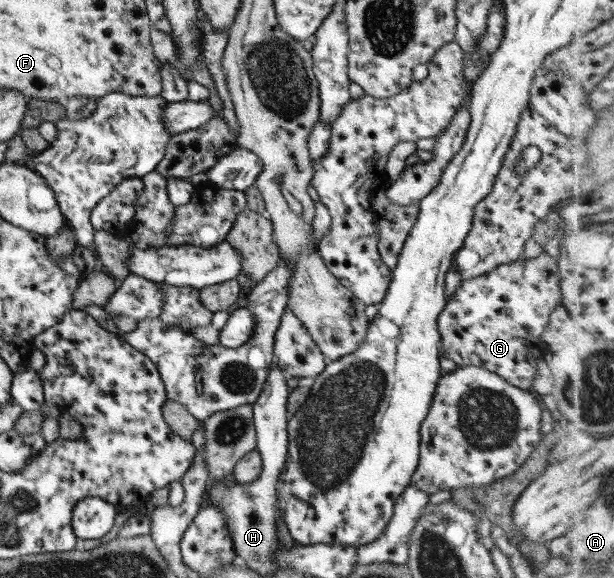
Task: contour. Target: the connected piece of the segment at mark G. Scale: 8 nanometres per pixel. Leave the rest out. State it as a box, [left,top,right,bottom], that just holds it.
[436,253,560,390]

